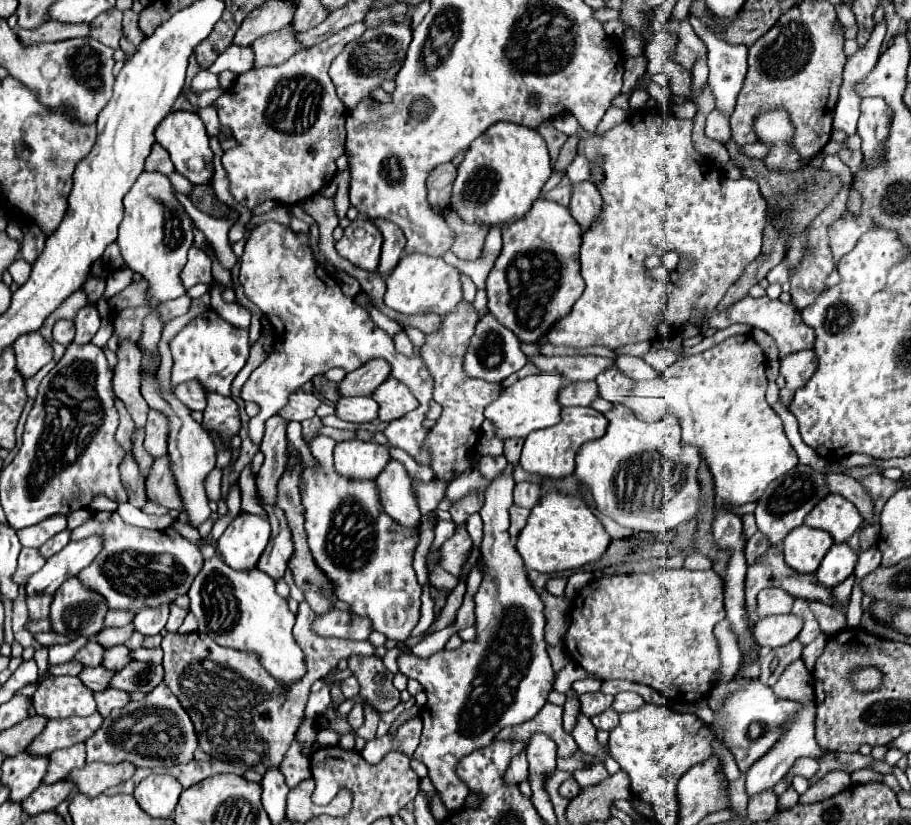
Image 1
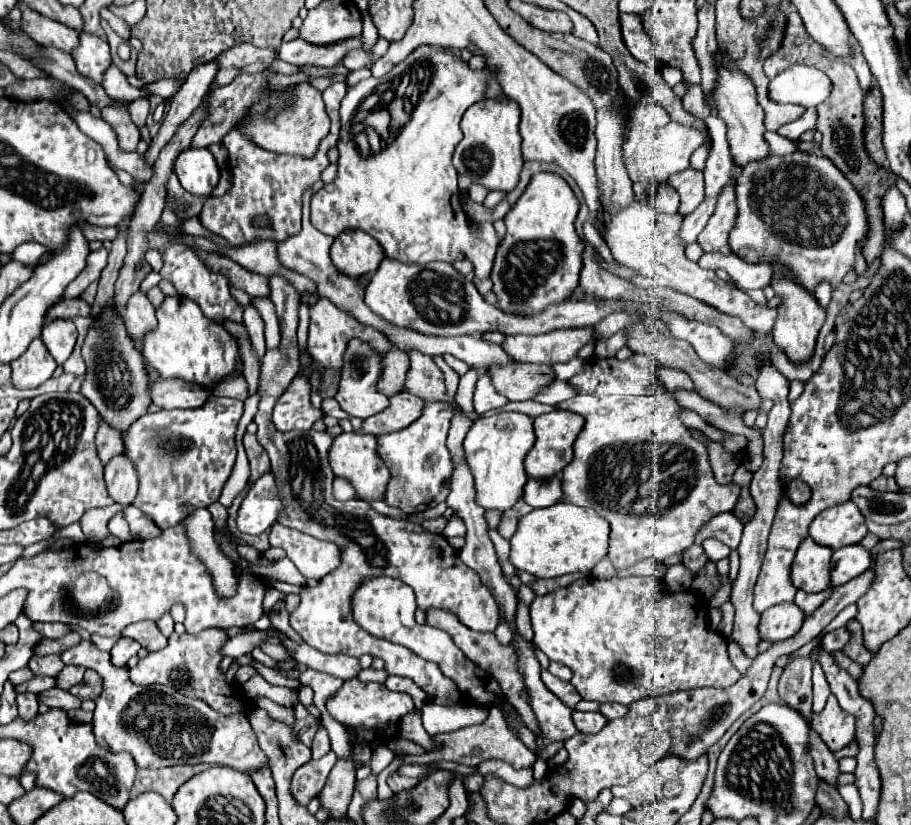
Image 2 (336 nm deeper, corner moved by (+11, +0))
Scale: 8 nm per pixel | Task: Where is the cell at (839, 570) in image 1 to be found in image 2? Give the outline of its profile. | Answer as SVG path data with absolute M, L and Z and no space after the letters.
M852 545L852 547L842 547L840 551L834 551L832 555L832 585L844 585L856 575L864 573L872 565L870 561L870 551Z

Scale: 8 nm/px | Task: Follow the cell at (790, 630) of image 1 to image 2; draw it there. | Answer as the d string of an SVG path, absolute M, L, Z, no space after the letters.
M794 603L774 605L762 613L762 619L758 625L760 639L770 643L788 639L800 631L802 623L804 623L804 613L798 605Z

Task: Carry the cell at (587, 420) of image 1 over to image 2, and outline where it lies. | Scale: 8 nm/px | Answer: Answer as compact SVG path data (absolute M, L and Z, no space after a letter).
M556 409L552 413L536 417L534 419L536 443L534 443L534 447L530 449L530 453L524 459L526 473L532 479L546 479L546 477L552 477L552 475L560 473L572 461L572 443L576 441L582 427L584 427L584 417L578 415L578 413L572 413L572 411Z

